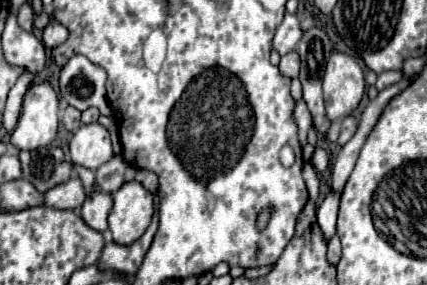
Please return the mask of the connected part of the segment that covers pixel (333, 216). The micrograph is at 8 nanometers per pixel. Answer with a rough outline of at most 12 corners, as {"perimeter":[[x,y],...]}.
{"perimeter":[[329,191],[317,207],[317,223],[329,239],[335,235],[339,193]]}

